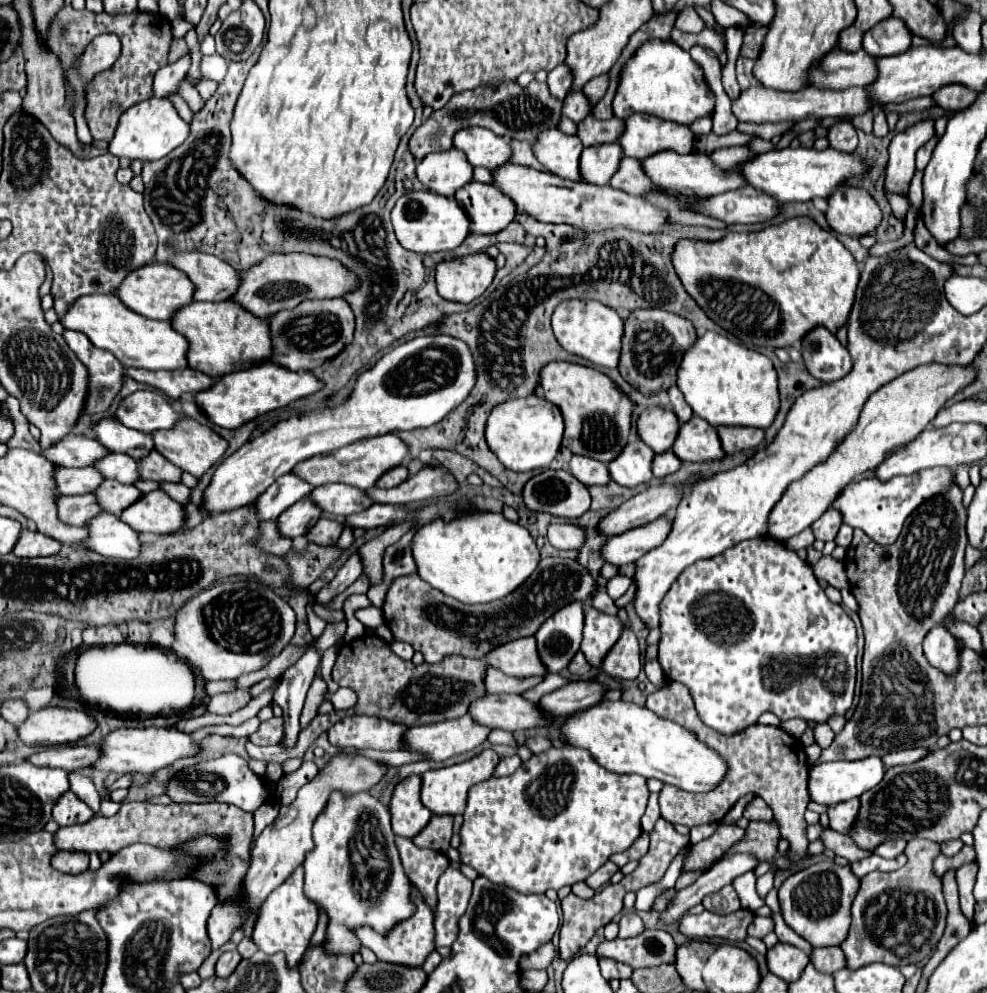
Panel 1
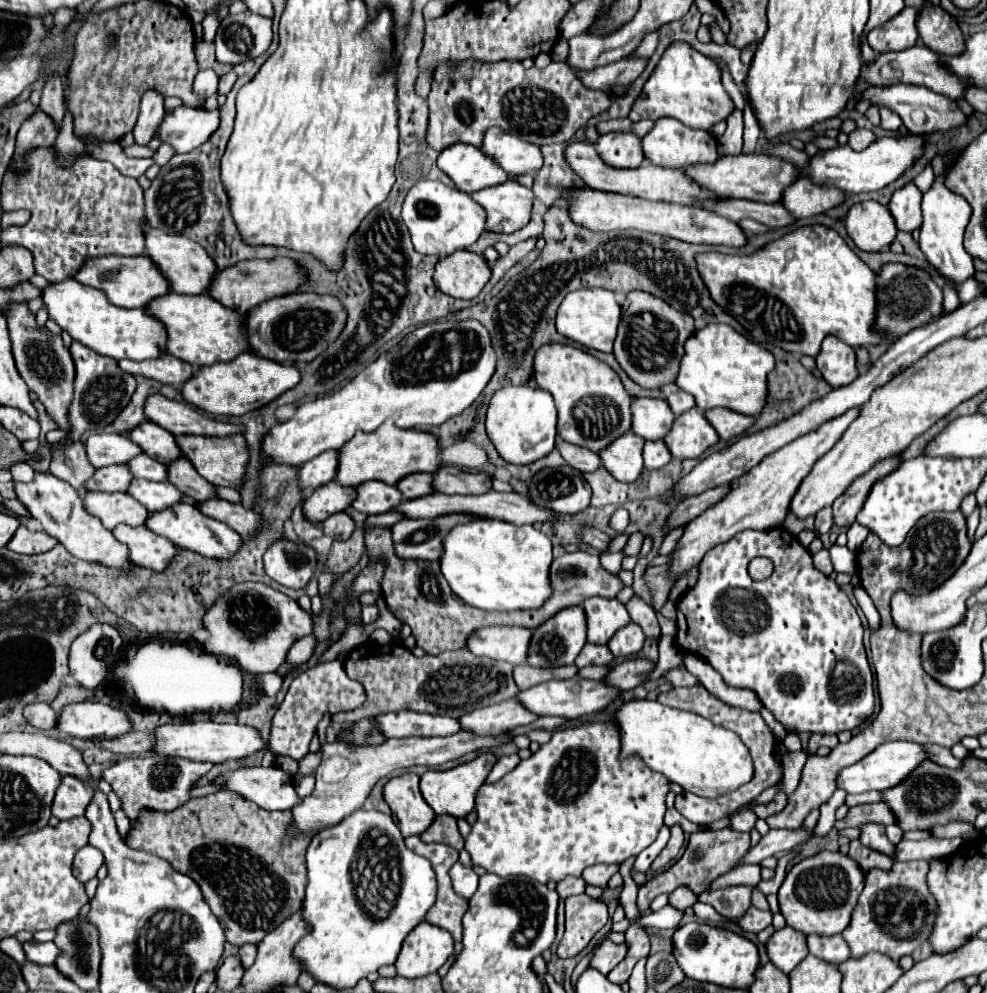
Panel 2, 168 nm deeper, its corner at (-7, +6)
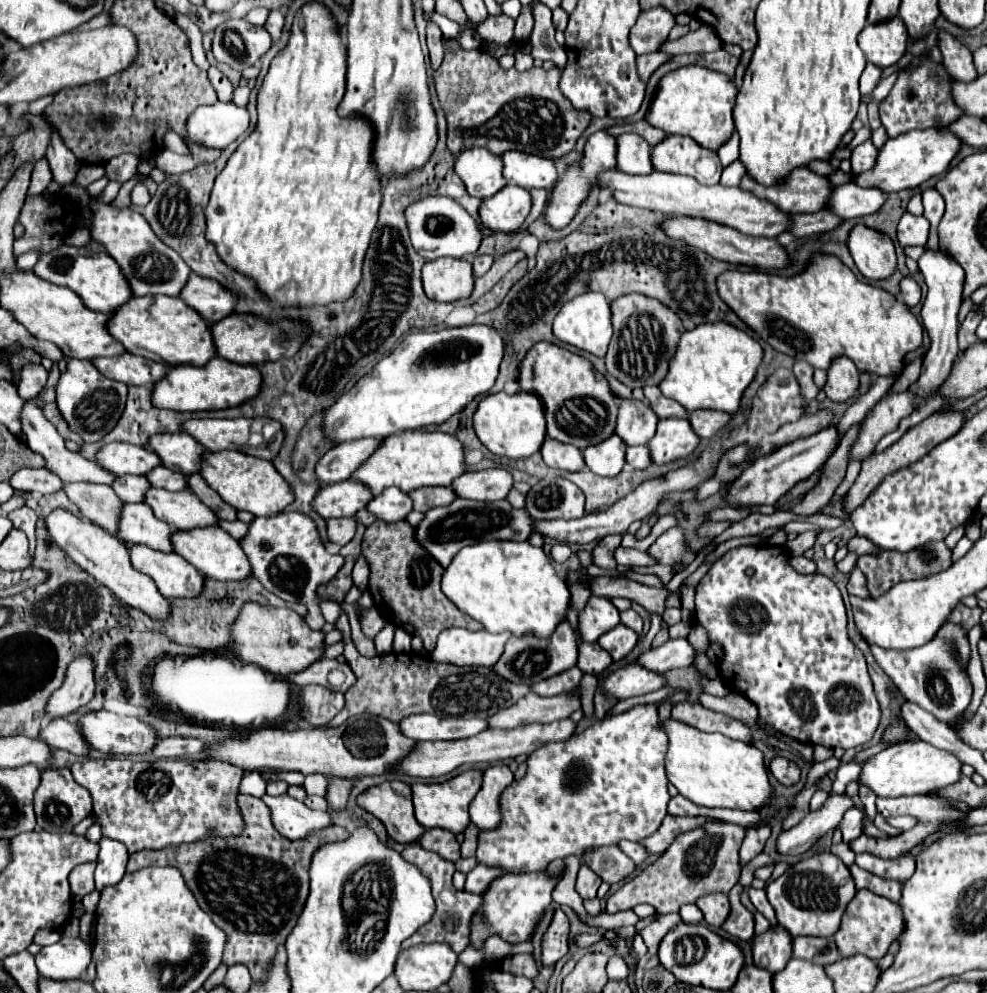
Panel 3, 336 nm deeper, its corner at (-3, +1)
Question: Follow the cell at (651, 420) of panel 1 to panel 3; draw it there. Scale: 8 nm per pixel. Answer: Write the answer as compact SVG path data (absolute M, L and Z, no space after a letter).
M623 399L617 417L615 433L627 445L647 445L655 435L659 417L649 409L647 403L635 399Z

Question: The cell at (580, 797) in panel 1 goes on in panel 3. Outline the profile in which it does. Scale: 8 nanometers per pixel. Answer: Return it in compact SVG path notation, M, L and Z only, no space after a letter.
M653 703L637 705L593 723L583 733L573 733L567 741L547 743L531 753L525 777L515 779L499 797L501 823L495 829L479 831L477 863L499 867L505 873L541 873L555 859L575 855L583 863L583 855L589 849L619 845L623 839L639 843L651 837L661 827L669 803L669 781L663 767L667 737L655 729L657 723L659 715Z

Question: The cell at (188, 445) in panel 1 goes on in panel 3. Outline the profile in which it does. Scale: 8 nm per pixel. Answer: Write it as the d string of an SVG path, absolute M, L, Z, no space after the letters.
M217 451L217 453L203 453L201 455L201 477L207 481L207 485L221 495L221 499L235 509L243 509L253 513L255 517L271 517L279 511L283 511L291 501L293 493L289 489L289 483L277 473L271 461L245 455L241 451Z

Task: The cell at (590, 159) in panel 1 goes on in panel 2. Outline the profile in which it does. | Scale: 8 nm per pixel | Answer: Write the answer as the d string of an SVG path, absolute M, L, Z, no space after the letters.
M609 132L595 144L601 158L615 168L637 168L645 156L641 138L633 132Z

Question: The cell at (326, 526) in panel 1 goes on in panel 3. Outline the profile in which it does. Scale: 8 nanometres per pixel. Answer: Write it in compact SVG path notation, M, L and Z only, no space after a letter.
M341 517L341 519L329 519L327 521L327 535L329 541L347 545L355 535L355 519L353 517Z

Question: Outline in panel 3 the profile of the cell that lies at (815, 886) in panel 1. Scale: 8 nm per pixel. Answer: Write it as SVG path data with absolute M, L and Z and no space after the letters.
M831 853L801 859L799 863L791 865L779 879L769 883L765 891L769 903L775 909L779 925L783 925L791 933L791 937L801 935L833 937L839 931L847 903L857 893L855 881L847 865Z

